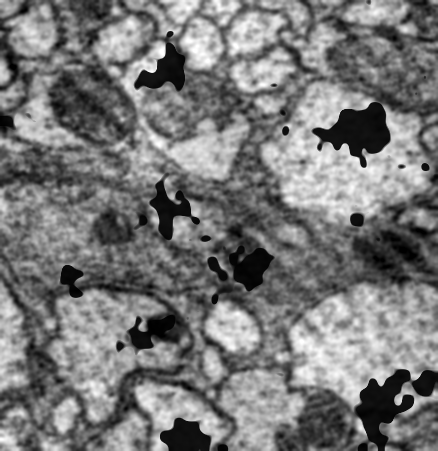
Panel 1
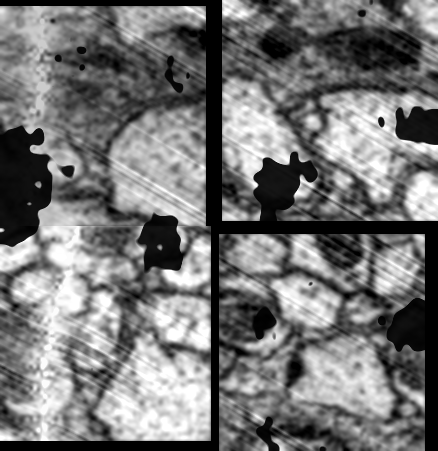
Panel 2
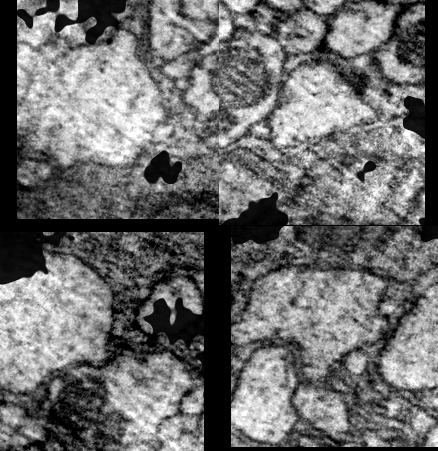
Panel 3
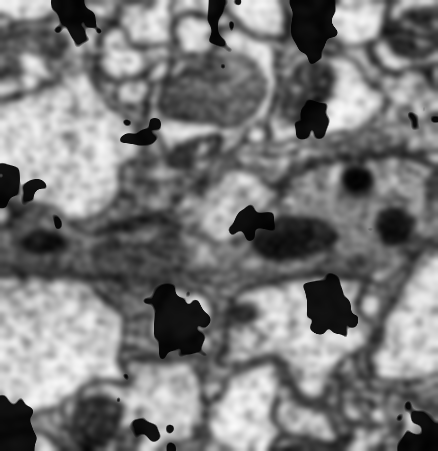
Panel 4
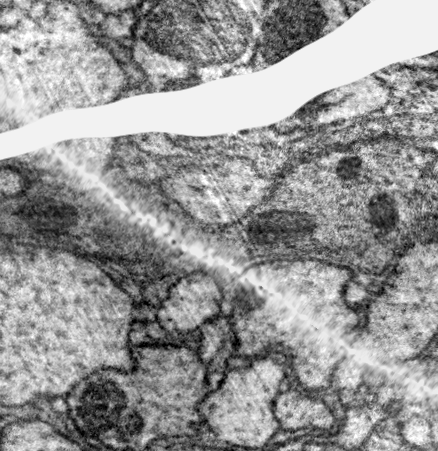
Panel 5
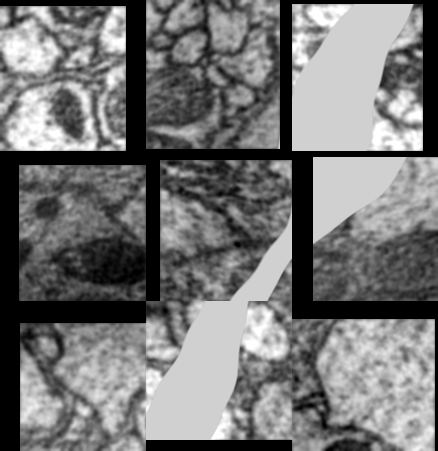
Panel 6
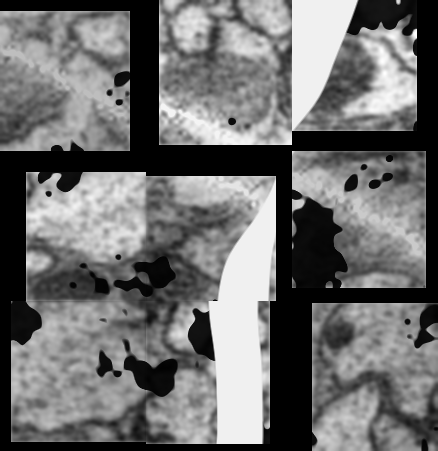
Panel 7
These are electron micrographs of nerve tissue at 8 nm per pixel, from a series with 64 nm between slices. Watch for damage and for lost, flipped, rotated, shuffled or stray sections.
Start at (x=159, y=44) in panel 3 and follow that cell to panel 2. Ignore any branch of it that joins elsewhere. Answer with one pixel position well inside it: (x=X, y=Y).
(x=99, y=329)

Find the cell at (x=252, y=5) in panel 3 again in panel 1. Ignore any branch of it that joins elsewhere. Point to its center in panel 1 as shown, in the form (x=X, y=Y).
(x=222, y=8)

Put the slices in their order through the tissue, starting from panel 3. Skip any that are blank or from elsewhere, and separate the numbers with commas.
3, 2, 6, 4, 5, 7, 1

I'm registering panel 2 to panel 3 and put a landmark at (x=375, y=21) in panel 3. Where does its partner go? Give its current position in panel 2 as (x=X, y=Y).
(x=303, y=299)

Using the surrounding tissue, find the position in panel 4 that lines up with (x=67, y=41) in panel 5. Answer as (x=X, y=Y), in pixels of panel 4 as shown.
(x=85, y=105)

